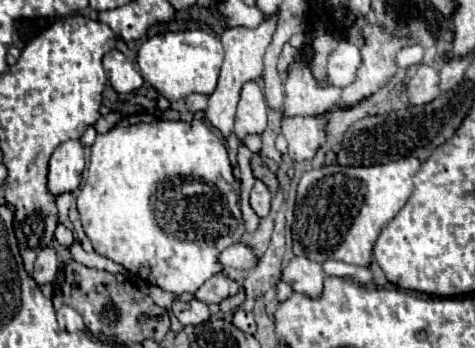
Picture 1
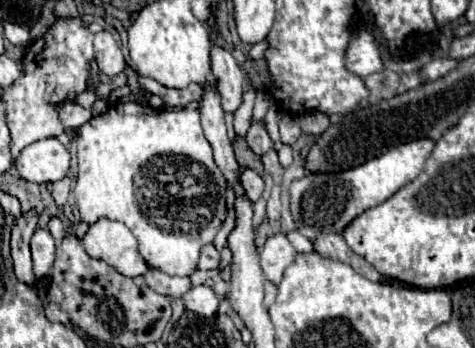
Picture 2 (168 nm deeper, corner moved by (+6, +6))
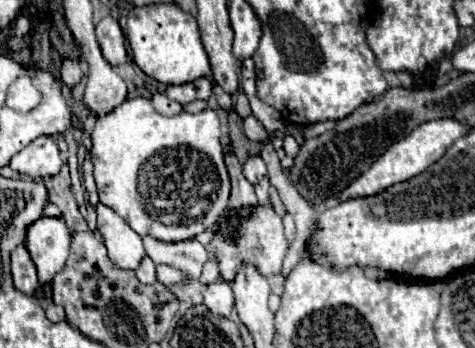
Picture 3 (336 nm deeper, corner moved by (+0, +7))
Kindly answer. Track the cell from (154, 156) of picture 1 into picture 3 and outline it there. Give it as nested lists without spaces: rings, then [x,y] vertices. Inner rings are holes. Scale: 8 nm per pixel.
[[[148,98],[124,100],[118,108],[96,120],[90,138],[100,202],[120,214],[140,236],[154,236],[162,242],[192,240],[228,212],[230,180],[220,146],[220,122],[212,108],[198,114],[180,112],[176,116],[164,116],[154,110]]]

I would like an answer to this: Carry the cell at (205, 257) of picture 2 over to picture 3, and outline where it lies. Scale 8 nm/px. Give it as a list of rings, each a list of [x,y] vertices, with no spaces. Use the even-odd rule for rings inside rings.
[[[144,236],[144,248],[148,258],[152,258],[154,264],[168,264],[182,272],[186,272],[190,278],[200,278],[202,266],[210,260],[208,250],[198,240],[184,240],[184,242],[158,242],[150,236]]]

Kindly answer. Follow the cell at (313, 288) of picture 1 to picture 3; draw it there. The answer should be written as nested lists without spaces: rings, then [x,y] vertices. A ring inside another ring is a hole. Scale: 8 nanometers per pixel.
[[[258,206],[250,218],[232,216],[220,220],[220,230],[212,240],[216,256],[220,260],[220,276],[232,282],[242,262],[252,262],[264,276],[274,276],[282,272],[282,262],[288,254],[288,240],[284,236],[282,218],[270,206]]]

